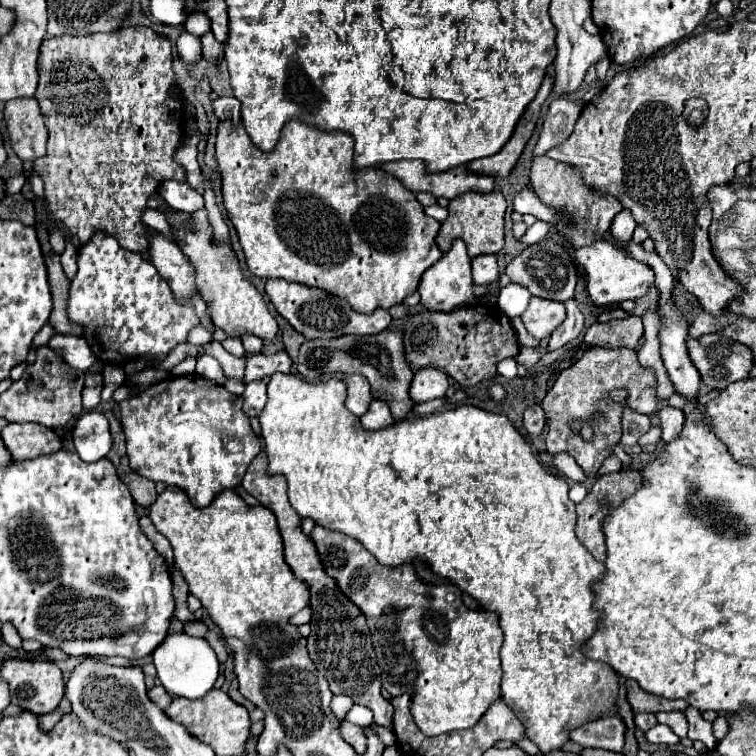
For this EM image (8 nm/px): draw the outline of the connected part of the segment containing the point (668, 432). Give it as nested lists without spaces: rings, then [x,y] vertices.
[[[665,406],[659,410],[659,426],[661,426],[662,435],[661,438],[665,442],[670,442],[673,438],[679,436],[681,428],[683,428],[683,412],[679,408],[671,408],[671,406]]]

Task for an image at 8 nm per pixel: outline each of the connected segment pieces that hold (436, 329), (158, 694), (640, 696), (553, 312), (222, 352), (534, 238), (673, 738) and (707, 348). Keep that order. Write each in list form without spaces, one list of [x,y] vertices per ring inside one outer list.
[[[467,306],[445,314],[421,310],[407,316],[403,344],[405,360],[411,368],[439,368],[463,388],[495,378],[497,364],[519,354],[519,342],[509,318],[499,308],[487,306]]]
[[[161,684],[151,686],[149,692],[147,692],[147,696],[149,696],[149,700],[155,702],[159,708],[167,708],[167,706],[171,704],[171,696],[165,692],[165,688],[163,688]]]
[[[627,680],[625,682],[627,686],[627,700],[633,708],[633,712],[673,712],[673,710],[679,710],[683,712],[683,708],[687,708],[689,704],[683,702],[683,700],[669,700],[669,698],[663,698],[663,696],[653,696],[653,694],[647,694],[635,680]]]
[[[531,298],[527,310],[521,314],[521,322],[531,336],[545,340],[565,320],[565,306],[543,298]]]
[[[211,342],[205,346],[205,354],[211,354],[211,352],[217,352],[217,360],[221,362],[221,366],[225,368],[225,374],[229,378],[235,378],[235,380],[243,380],[245,376],[245,358],[237,358],[233,354],[229,354],[219,342]]]
[[[537,220],[533,226],[527,228],[527,232],[525,232],[525,236],[521,238],[521,242],[523,242],[525,246],[531,246],[531,244],[535,244],[535,242],[539,242],[539,240],[545,240],[547,232],[549,232],[549,224],[545,224],[543,220]]]
[[[655,724],[653,728],[649,728],[645,732],[645,738],[647,742],[653,742],[653,744],[667,744],[667,746],[679,744],[679,736],[665,724]]]
[[[705,334],[701,338],[687,338],[687,352],[689,352],[693,366],[699,370],[703,384],[709,386],[711,390],[723,390],[727,384],[747,378],[753,368],[751,350],[747,346],[743,346],[731,338],[719,336],[719,334]]]

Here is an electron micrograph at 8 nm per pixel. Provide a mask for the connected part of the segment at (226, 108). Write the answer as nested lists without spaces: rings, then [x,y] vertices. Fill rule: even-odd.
[[[217,96],[213,100],[213,110],[219,120],[231,120],[233,124],[239,124],[241,102],[235,96]]]

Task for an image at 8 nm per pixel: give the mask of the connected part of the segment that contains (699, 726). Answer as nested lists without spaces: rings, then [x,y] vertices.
[[[689,706],[683,714],[685,714],[687,722],[689,722],[689,738],[691,740],[701,740],[709,750],[715,750],[717,740],[715,740],[713,732],[711,732],[711,724],[703,720],[701,712],[697,708]]]

